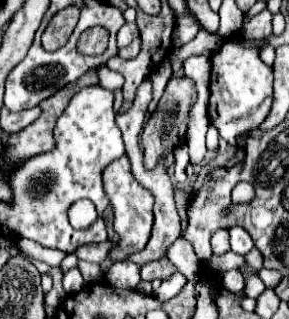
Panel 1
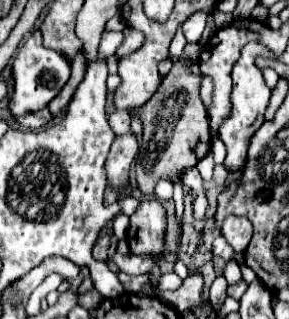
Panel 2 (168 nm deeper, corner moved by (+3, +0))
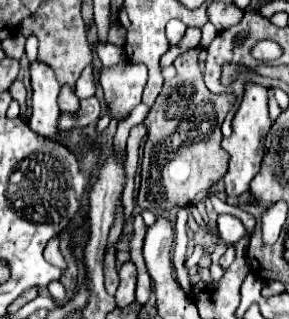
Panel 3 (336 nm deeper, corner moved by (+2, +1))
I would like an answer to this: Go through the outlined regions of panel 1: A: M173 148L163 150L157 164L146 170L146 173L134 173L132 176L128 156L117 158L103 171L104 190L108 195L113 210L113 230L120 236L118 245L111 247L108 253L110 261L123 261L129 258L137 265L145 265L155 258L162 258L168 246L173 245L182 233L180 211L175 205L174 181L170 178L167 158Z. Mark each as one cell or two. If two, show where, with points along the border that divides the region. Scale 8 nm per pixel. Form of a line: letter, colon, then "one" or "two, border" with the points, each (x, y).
A: two, border (133, 175), (153, 197), (153, 221), (147, 243), (129, 258)

